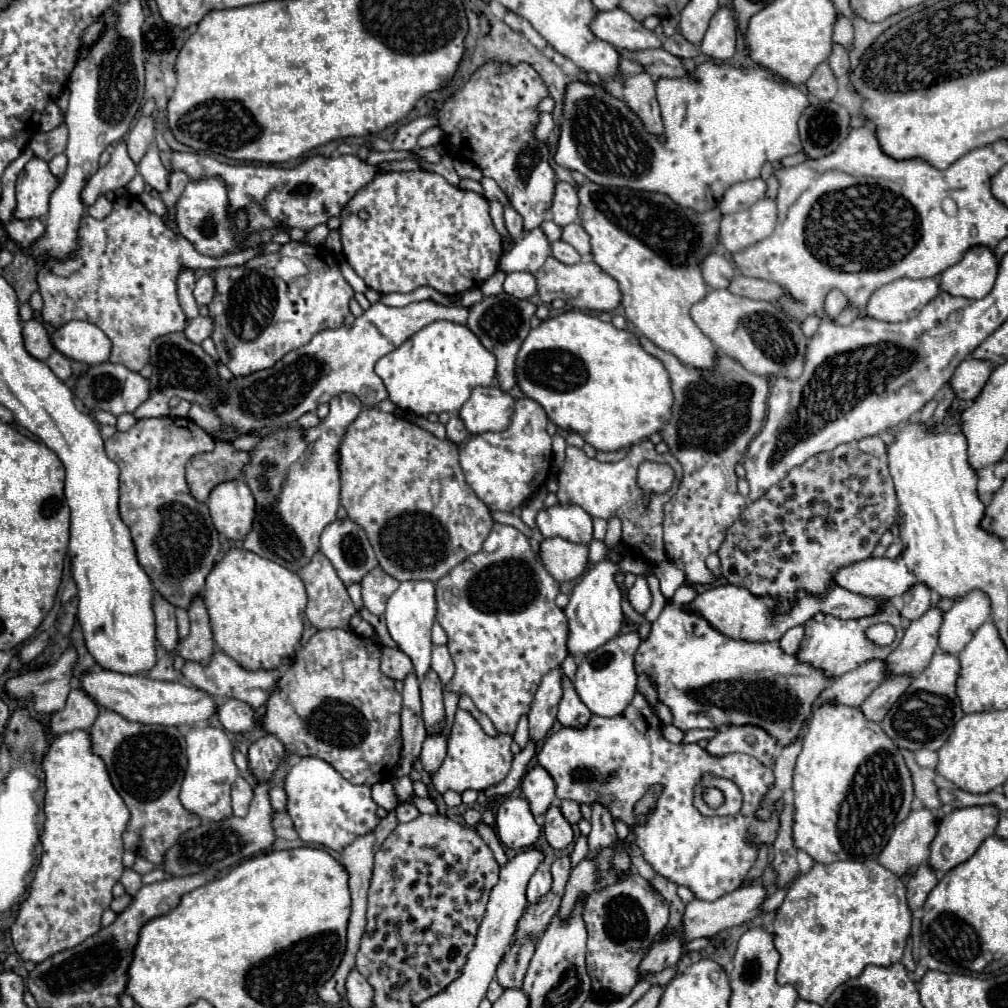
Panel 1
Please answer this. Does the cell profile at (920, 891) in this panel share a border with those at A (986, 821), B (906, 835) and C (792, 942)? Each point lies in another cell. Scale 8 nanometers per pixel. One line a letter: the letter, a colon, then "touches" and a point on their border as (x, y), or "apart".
A: touches (933, 868)
B: touches (918, 866)
C: touches (906, 898)

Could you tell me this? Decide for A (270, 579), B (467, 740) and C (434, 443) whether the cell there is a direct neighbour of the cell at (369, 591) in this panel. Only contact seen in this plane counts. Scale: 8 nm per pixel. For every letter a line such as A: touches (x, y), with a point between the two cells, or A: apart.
A: apart
B: apart
C: touches (389, 573)

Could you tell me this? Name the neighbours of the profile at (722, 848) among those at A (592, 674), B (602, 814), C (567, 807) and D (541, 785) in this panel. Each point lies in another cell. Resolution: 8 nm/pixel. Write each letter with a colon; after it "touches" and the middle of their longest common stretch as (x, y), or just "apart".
A: touches (618, 713)
B: touches (606, 808)
C: touches (570, 799)
D: touches (549, 775)

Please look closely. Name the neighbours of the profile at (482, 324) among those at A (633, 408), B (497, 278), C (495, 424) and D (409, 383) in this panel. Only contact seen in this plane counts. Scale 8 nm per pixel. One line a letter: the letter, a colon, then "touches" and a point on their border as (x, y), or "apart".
A: touches (516, 357)
B: touches (492, 294)
C: touches (502, 389)
D: touches (485, 347)

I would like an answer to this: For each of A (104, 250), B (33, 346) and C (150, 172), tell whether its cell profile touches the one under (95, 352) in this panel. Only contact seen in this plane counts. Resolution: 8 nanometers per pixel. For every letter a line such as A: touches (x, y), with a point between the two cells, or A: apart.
A: touches (97, 327)
B: touches (51, 341)
C: apart

